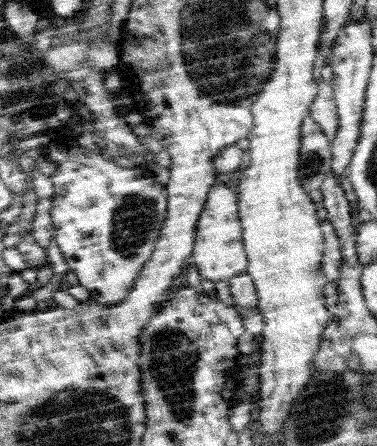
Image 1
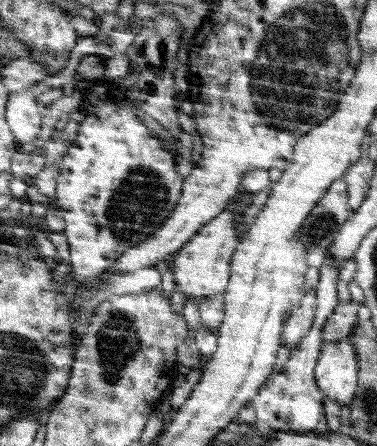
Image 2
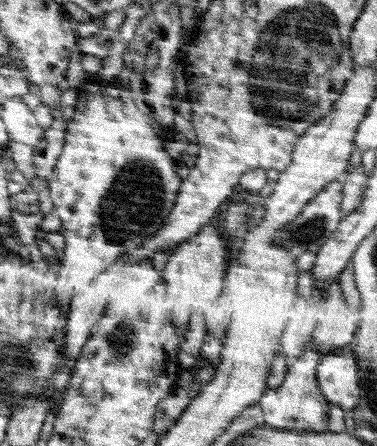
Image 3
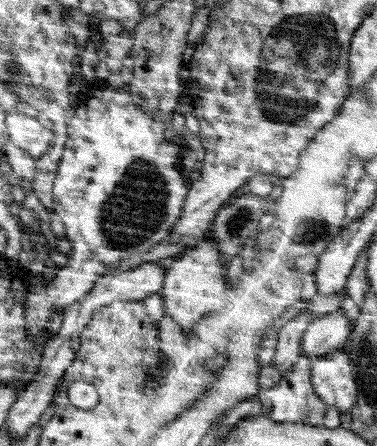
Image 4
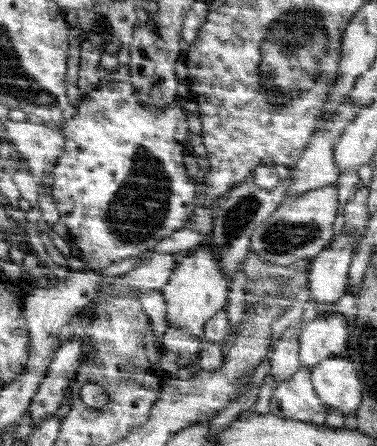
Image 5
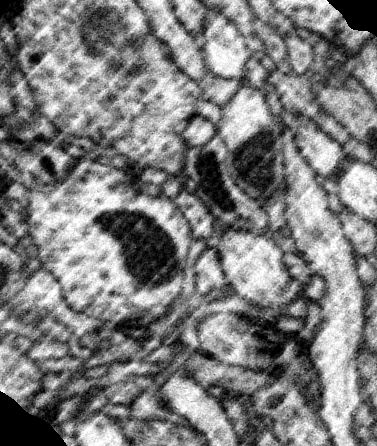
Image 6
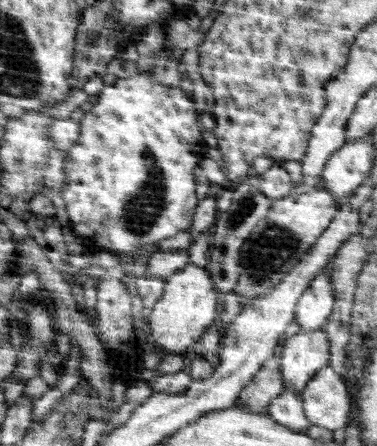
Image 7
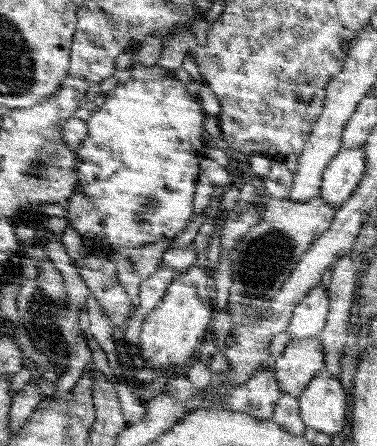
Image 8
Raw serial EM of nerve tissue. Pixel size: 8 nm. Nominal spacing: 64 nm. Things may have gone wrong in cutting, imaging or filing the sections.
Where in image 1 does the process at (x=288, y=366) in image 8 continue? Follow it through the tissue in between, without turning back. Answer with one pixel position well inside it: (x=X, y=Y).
(x=371, y=244)

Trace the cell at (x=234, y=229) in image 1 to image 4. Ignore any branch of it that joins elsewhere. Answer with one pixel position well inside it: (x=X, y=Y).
(x=195, y=285)

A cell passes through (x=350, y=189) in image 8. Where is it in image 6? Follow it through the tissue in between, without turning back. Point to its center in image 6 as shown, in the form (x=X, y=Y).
(x=227, y=54)

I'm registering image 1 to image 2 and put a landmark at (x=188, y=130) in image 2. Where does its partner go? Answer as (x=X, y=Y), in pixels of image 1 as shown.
(x=150, y=138)

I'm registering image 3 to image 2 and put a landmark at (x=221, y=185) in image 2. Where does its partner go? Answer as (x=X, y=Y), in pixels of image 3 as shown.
(x=216, y=184)

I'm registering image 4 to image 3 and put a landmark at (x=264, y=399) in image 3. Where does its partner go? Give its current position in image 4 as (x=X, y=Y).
(x=262, y=394)

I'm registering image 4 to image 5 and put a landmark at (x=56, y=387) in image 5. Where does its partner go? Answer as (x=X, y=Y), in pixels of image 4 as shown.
(x=45, y=384)

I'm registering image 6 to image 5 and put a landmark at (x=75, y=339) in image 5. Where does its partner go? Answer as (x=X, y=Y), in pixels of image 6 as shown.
(x=217, y=382)

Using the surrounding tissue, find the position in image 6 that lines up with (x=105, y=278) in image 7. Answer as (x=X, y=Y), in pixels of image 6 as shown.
(x=190, y=323)

